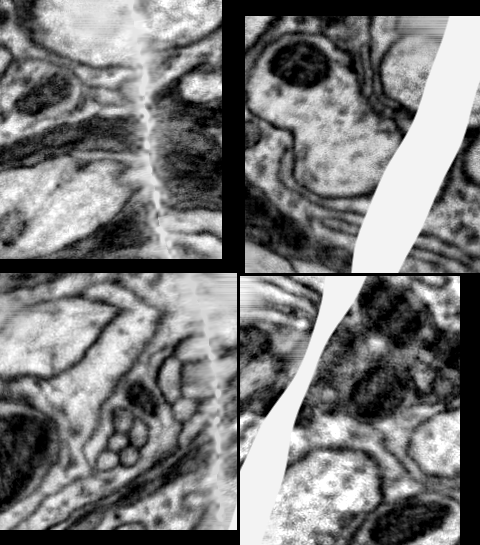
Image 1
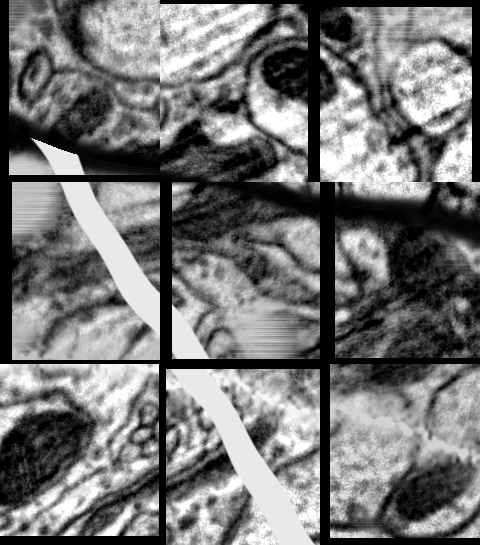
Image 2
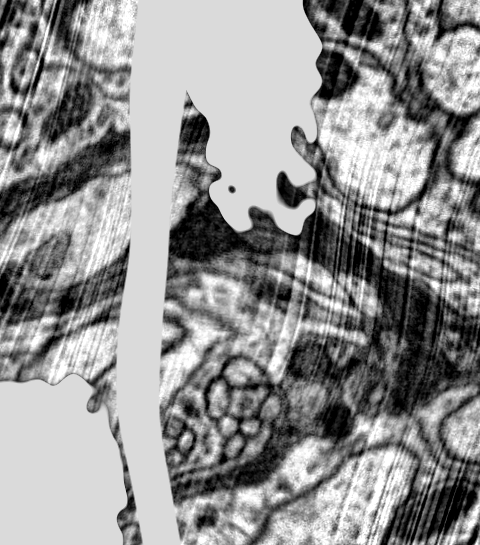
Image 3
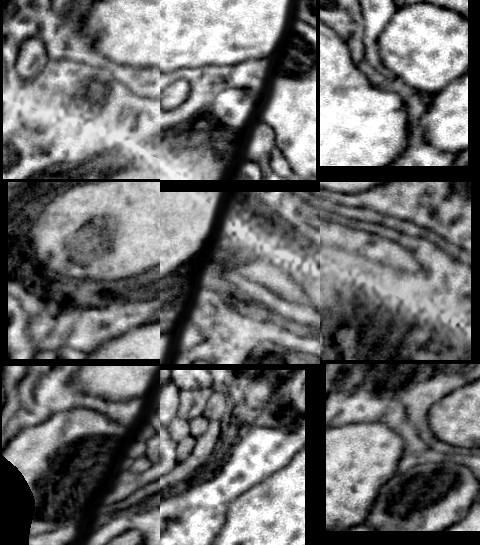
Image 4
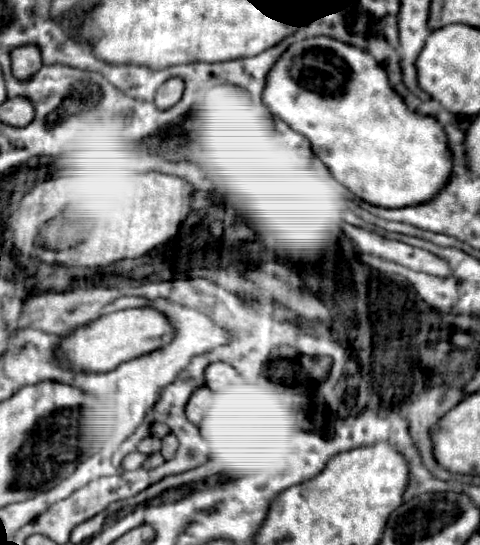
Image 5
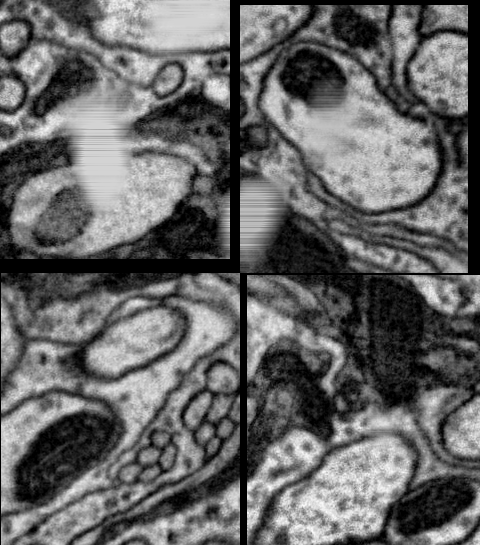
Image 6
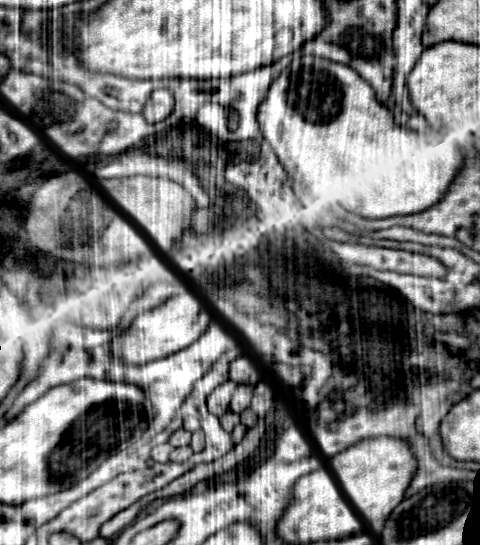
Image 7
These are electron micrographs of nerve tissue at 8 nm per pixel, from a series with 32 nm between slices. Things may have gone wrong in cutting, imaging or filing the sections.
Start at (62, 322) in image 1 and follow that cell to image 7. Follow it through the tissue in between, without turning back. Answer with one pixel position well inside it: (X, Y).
(158, 335)

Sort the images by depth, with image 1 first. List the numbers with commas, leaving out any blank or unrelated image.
1, 2, 3, 4, 5, 6, 7

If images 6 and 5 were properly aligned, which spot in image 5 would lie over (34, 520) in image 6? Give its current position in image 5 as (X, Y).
(37, 508)

